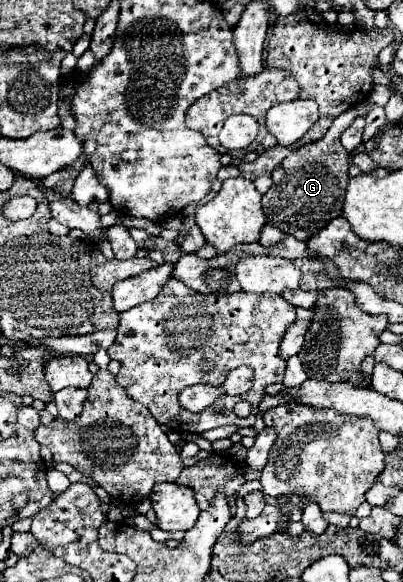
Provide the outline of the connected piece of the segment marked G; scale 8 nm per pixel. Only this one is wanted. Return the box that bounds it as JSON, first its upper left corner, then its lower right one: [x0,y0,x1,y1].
[262,107,366,241]

